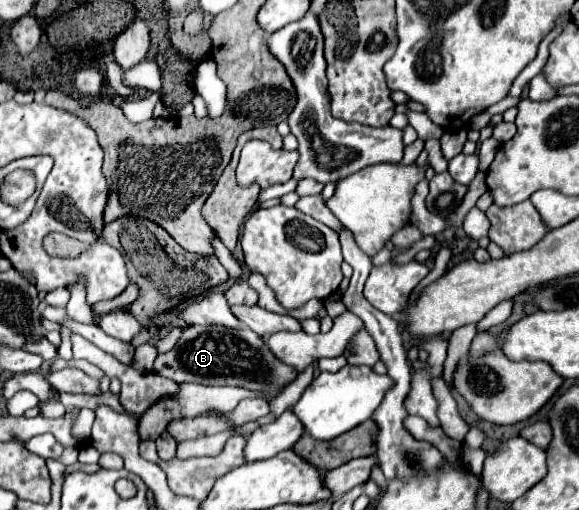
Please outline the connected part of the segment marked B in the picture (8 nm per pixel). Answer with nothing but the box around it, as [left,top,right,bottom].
[156,325,296,397]

